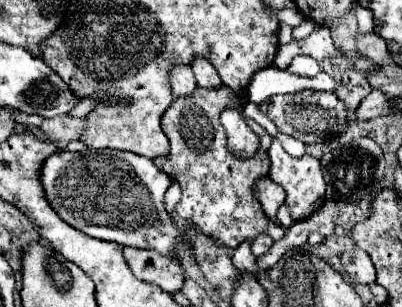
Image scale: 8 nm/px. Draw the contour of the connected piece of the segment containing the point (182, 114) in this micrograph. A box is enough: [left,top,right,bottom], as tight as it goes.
[162,88,284,248]

